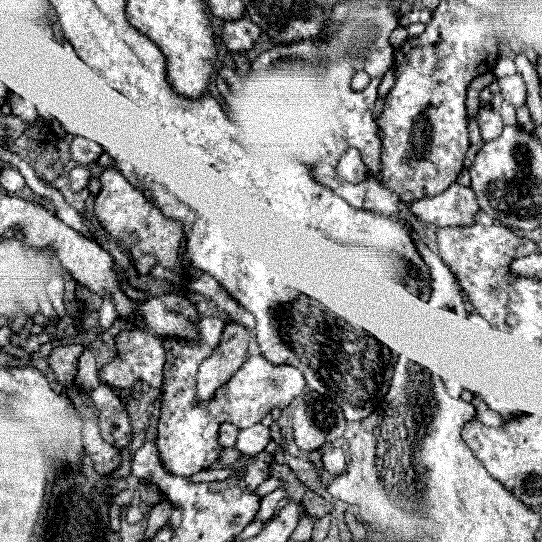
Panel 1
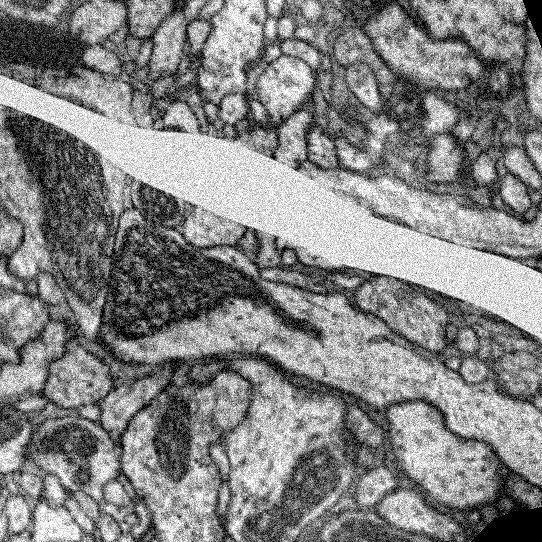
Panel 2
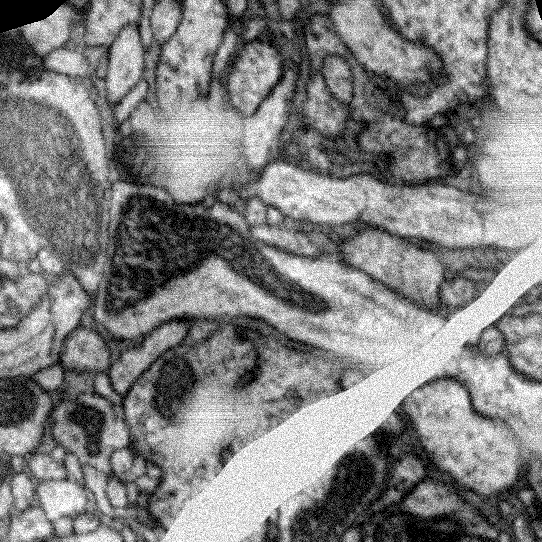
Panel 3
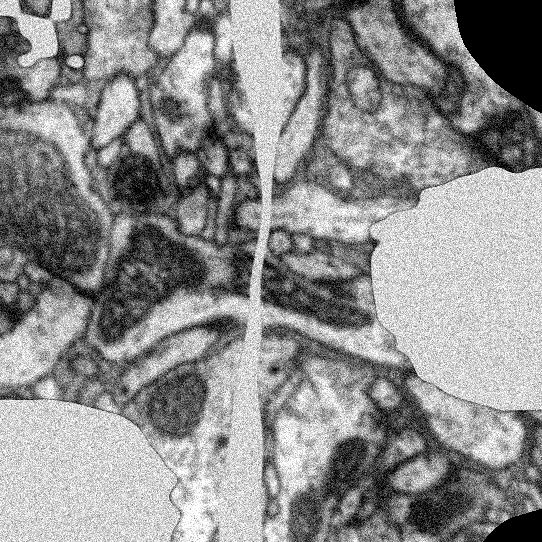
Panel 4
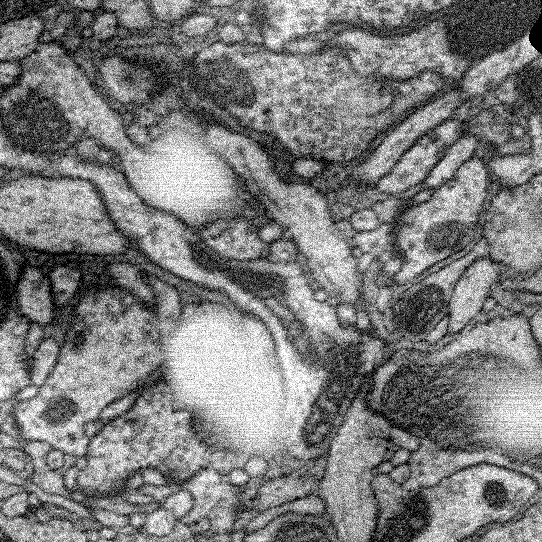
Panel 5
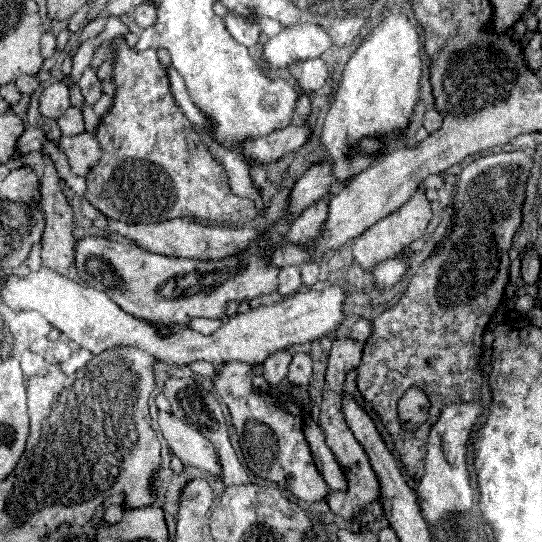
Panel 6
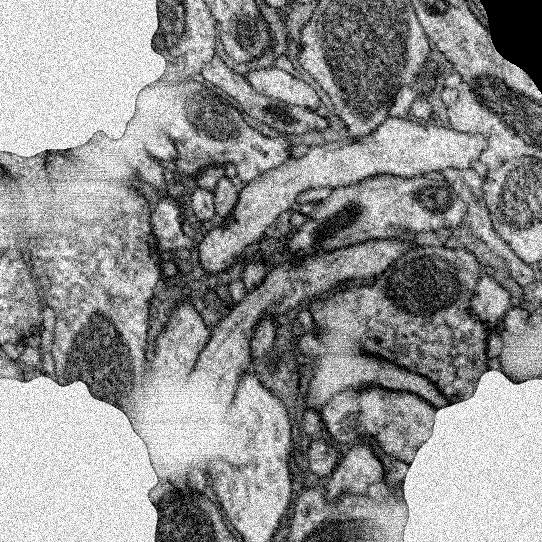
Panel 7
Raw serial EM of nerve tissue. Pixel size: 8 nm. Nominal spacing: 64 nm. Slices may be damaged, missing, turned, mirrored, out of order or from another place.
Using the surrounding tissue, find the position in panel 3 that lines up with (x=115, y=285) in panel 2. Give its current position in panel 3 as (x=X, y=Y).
(x=111, y=253)

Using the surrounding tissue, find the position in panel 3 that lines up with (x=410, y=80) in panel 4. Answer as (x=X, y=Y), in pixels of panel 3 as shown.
(x=384, y=70)

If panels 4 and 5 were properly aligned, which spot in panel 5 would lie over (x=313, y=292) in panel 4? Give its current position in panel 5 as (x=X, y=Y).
(x=236, y=260)

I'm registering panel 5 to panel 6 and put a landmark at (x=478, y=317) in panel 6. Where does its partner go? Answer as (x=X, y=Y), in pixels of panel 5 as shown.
(x=264, y=59)

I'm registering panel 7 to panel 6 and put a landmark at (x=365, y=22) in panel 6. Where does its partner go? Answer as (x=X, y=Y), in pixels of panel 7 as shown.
(x=297, y=536)

